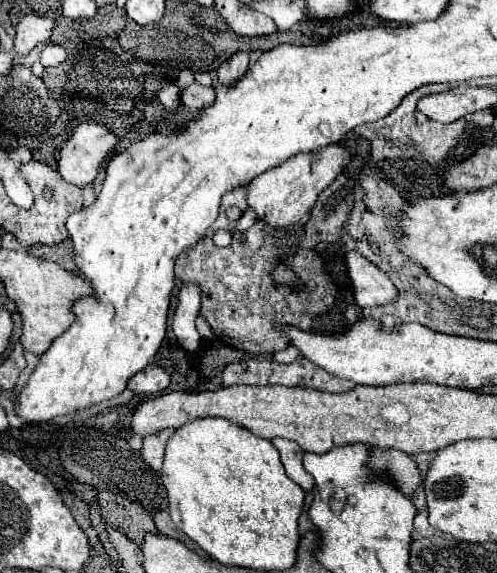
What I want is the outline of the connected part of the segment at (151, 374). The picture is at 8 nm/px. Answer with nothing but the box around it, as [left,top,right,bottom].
[129,362,169,396]

